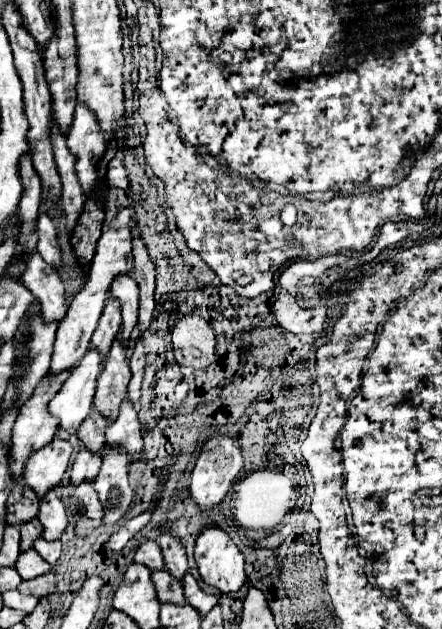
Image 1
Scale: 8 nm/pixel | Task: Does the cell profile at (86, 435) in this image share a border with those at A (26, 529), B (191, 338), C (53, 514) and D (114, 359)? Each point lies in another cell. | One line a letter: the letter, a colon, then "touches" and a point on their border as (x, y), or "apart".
A: apart
B: apart
C: apart
D: touches (101, 414)

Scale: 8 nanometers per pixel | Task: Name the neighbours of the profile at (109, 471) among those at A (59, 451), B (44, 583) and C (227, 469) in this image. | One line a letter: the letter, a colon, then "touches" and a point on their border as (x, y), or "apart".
A: apart
B: apart
C: apart

